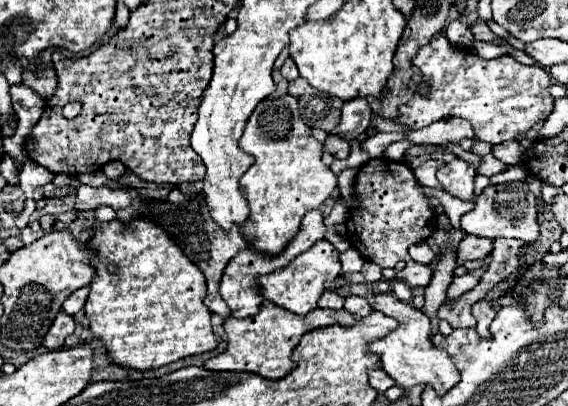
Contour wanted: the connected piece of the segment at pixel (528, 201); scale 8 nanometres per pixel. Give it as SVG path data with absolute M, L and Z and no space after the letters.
M524 180L520 182L506 182L498 186L488 186L478 196L474 210L464 214L460 218L462 230L474 236L482 238L518 238L524 242L536 242L540 236L540 224L538 224L538 212L536 212L536 196L530 192L528 184Z

